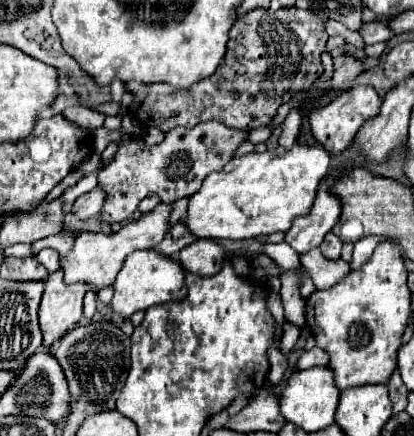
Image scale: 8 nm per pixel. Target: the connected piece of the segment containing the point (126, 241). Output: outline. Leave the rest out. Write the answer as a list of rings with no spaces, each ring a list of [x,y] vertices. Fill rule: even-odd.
[[[158,204],[152,212],[144,214],[142,218],[134,220],[134,222],[128,222],[126,226],[122,226],[120,232],[116,234],[94,234],[94,232],[82,232],[76,242],[74,242],[74,248],[66,254],[66,256],[60,256],[60,268],[64,270],[64,282],[66,284],[78,284],[78,282],[84,282],[88,284],[94,292],[102,290],[104,286],[110,286],[114,284],[116,280],[116,274],[120,272],[124,260],[128,254],[132,254],[134,250],[146,250],[146,248],[152,248],[156,246],[166,230],[168,230],[168,214],[170,214],[170,208],[172,204],[164,206],[164,204]]]

